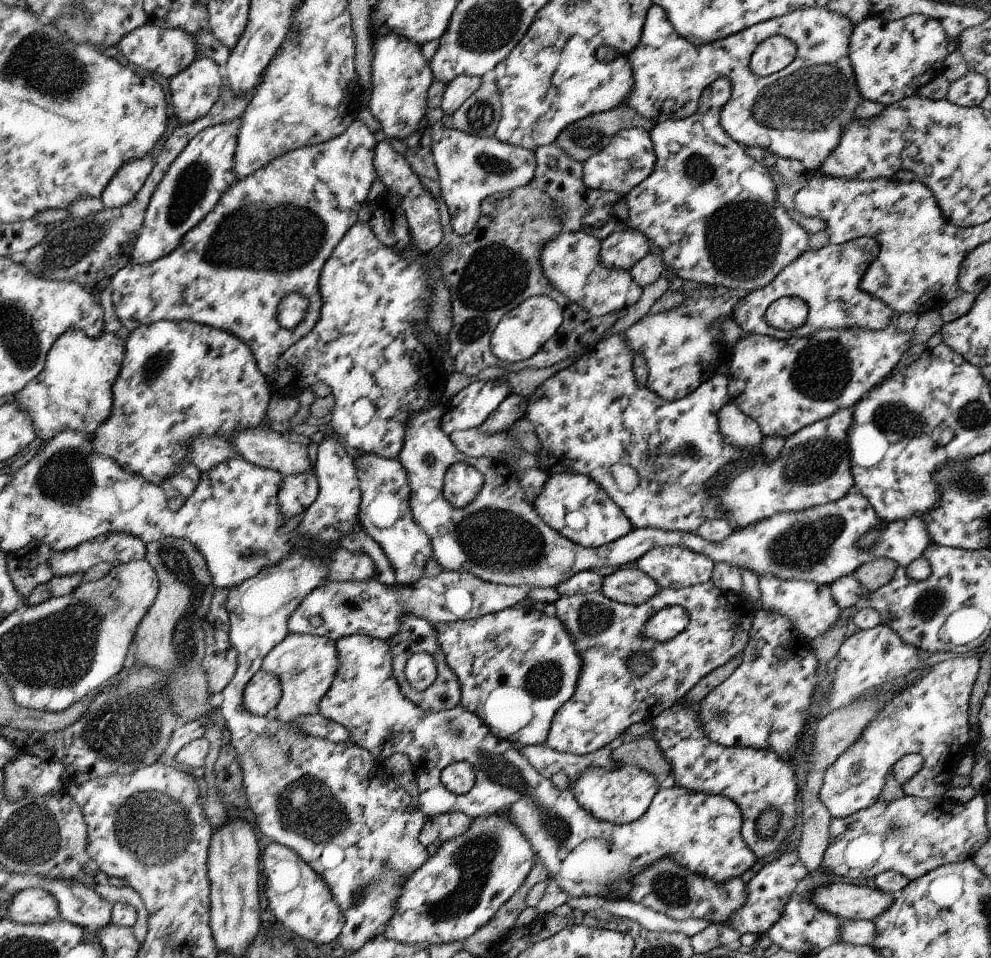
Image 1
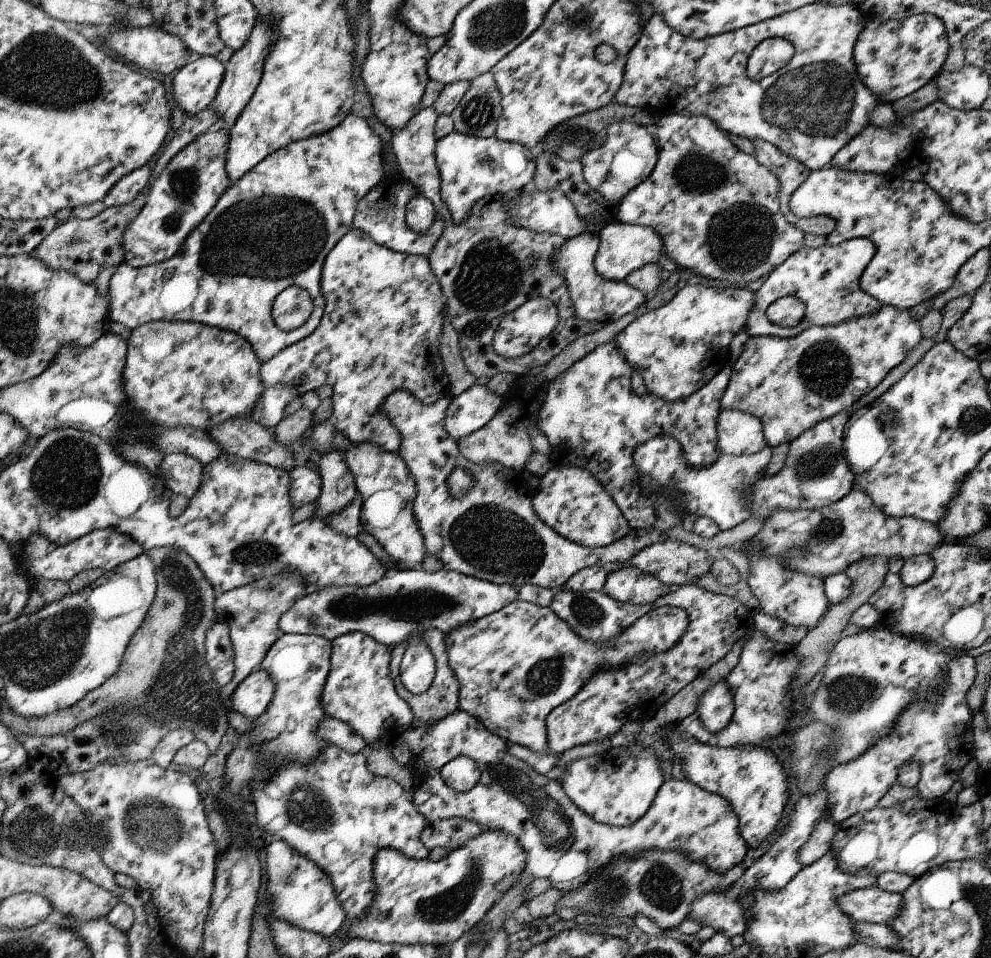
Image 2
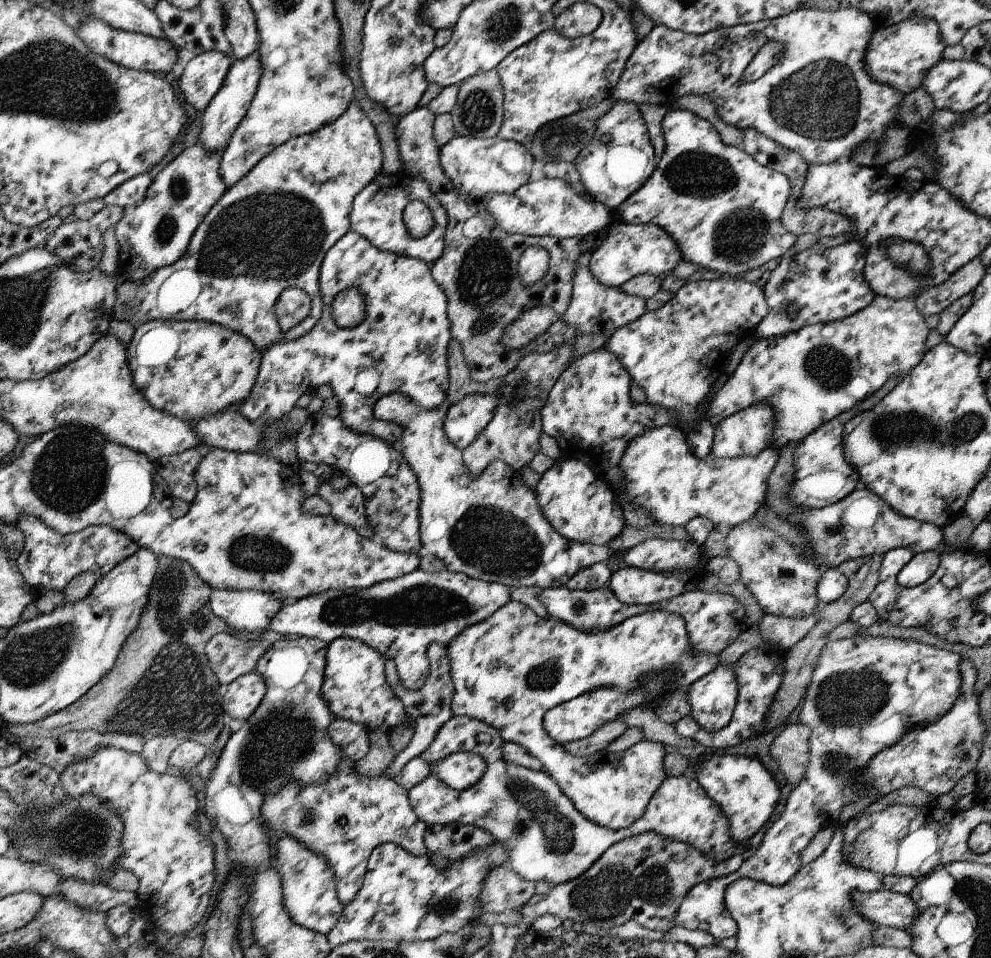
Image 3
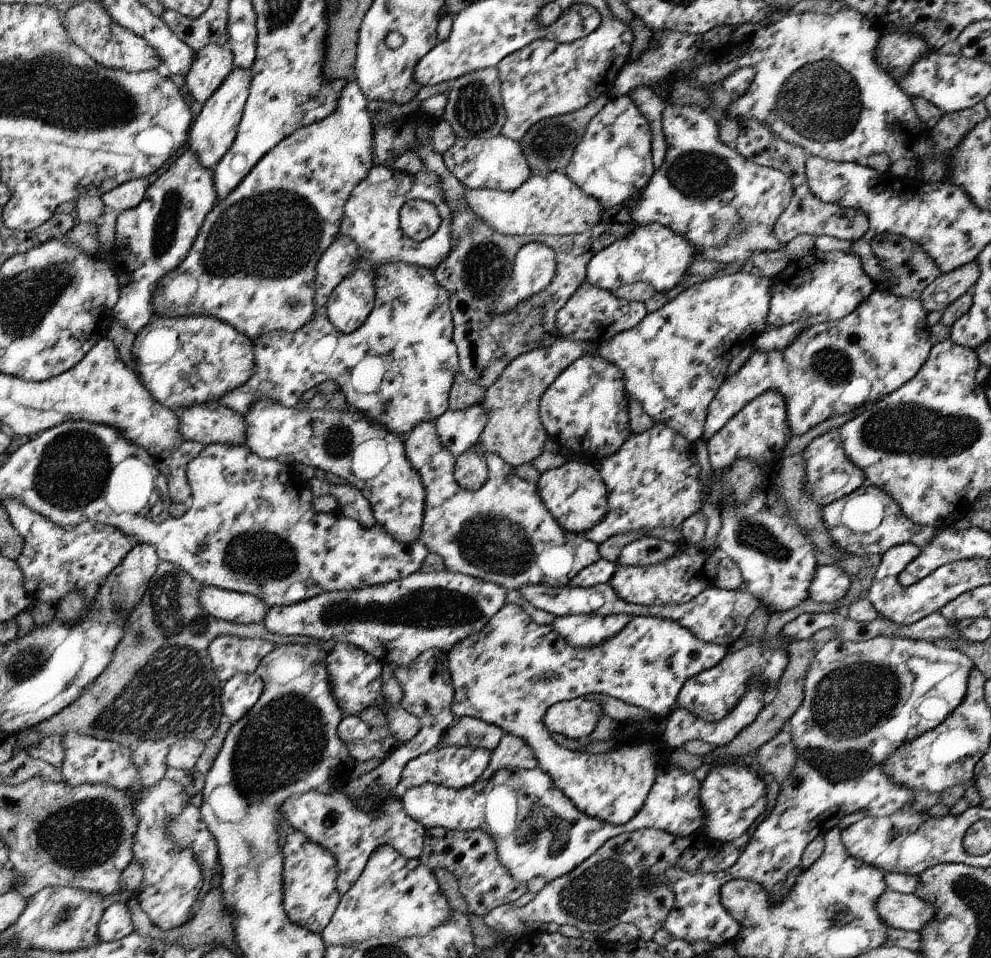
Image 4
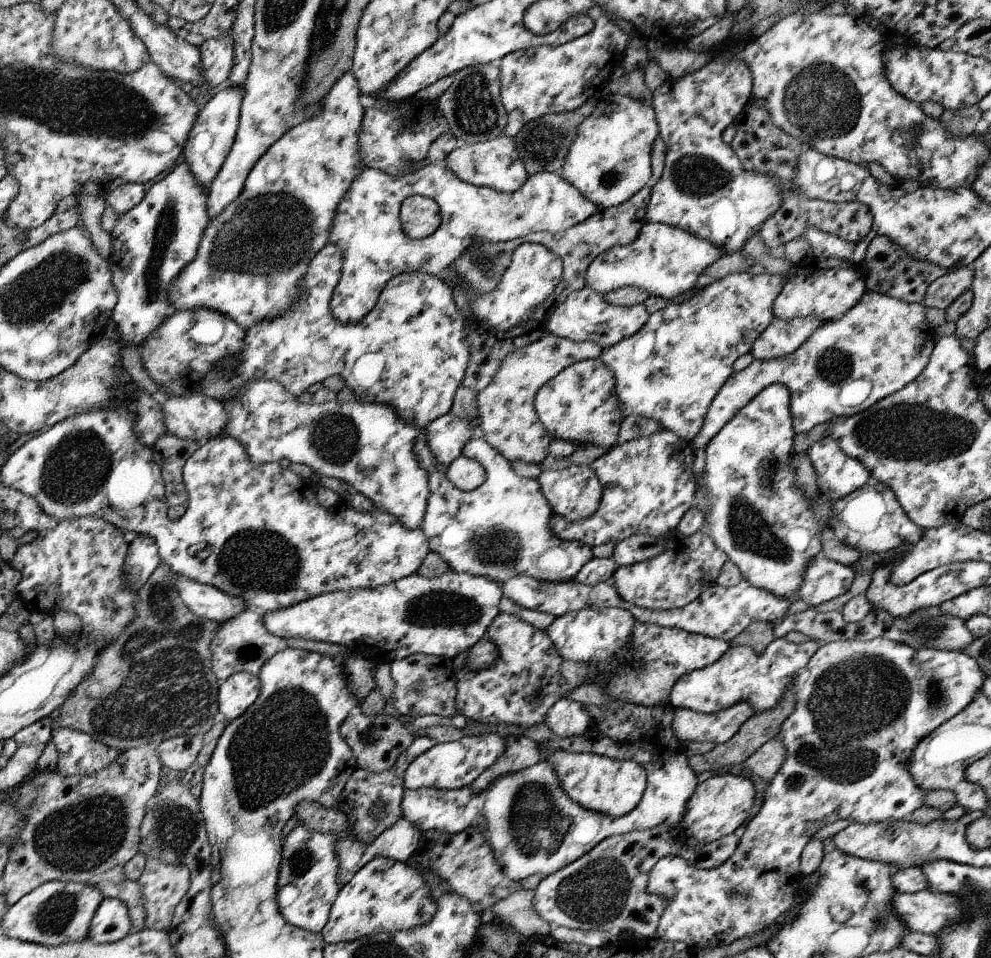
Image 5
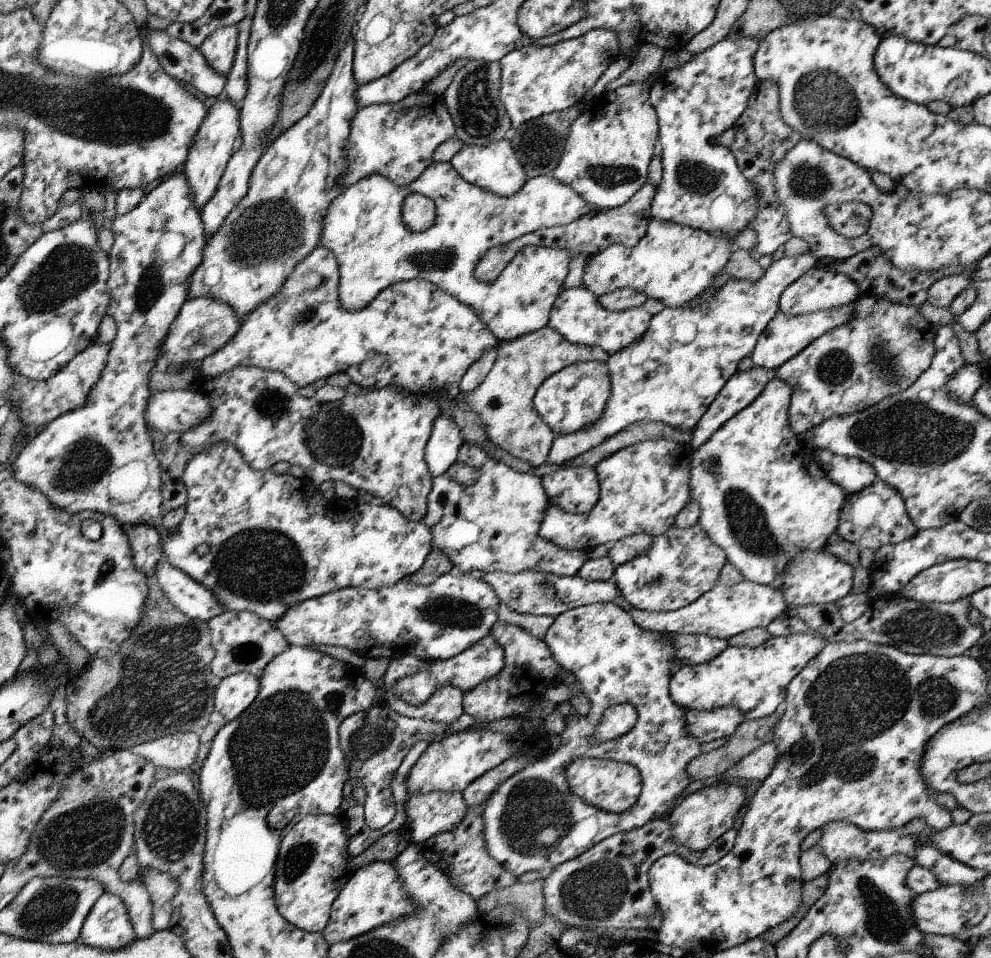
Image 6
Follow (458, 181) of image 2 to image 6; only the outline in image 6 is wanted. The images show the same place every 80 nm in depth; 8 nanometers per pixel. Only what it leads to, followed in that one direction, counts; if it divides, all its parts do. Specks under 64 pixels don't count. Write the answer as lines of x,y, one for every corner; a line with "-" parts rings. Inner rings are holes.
508,138
496,141
486,147
480,145
464,146
451,159
450,164
459,172
459,175
470,184
496,193
501,197
515,195
526,183
528,175
516,156
515,149

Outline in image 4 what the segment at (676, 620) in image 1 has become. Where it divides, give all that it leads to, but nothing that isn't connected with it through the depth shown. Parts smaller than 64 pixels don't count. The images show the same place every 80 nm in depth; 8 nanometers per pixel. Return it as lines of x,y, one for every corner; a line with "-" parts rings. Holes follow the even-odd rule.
506,602
486,626
456,643
445,657
449,659
449,673
455,692
451,711
456,719
476,717
488,724
499,726
504,735
512,735
526,741
539,766
571,797
572,804
580,812
613,825
623,825
639,814
656,784
655,746
644,743
600,754
571,751
554,741
546,727
547,711
556,703
598,692
614,696
628,704
642,706
655,715
667,718
688,681
704,671
710,671
727,653
727,647
705,643
678,621
652,615
631,617
627,626
615,634
615,637
596,646
577,647
563,639
551,624
540,624
520,605

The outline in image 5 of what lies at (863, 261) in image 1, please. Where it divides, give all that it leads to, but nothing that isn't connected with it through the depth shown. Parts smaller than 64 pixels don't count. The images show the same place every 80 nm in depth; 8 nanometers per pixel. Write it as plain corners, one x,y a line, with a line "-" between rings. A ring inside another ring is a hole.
808,257
794,266
791,275
783,282
780,294
773,302
775,318
792,320
796,317
816,317
818,320
833,321
844,316
864,296
866,283
854,268
856,264
839,258

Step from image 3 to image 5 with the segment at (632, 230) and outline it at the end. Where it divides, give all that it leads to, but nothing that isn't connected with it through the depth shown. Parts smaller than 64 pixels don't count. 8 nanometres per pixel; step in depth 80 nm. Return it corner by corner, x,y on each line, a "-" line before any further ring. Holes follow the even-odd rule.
647,222
640,229
636,240
633,240
627,245
613,246
593,259
591,266
587,268
586,283
587,287
592,287
601,295
618,291
620,287
635,286
642,287
651,295
665,298
671,302
671,298
676,298
676,296
688,292
688,290
694,286
698,274
700,274
706,266
710,266
720,254
722,254
722,249
719,246
713,245
710,241
697,237
687,230
672,225

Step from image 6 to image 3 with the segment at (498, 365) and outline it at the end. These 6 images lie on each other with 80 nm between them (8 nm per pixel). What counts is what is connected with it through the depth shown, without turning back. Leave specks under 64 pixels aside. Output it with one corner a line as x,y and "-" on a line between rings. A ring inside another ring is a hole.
562,345
549,353
526,355
514,371
502,378
503,383
494,394
497,405
493,419
474,442
461,450
464,464
474,476
479,476
493,460
503,460
516,471
530,464
540,448
539,438
543,430
541,411
559,376
570,366
572,345

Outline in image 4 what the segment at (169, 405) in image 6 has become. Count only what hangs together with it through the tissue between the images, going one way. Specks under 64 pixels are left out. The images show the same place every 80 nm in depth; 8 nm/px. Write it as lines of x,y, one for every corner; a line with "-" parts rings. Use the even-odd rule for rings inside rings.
218,401
181,409
176,414
179,431
186,441
203,445
242,445
245,442
247,424
243,416

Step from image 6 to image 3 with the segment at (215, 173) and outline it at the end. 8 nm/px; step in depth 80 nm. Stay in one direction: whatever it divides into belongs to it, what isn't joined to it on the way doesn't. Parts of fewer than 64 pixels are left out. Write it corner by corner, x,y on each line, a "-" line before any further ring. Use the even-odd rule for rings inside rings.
259,50
254,51
249,57
243,59
234,58
232,68
230,68
223,86
219,88
218,94
211,100
210,106
203,110
201,124
203,128
199,132
199,141
209,151
224,150
230,142
230,138
239,124
246,118
251,100
258,90
259,80
263,76
263,65
259,59

